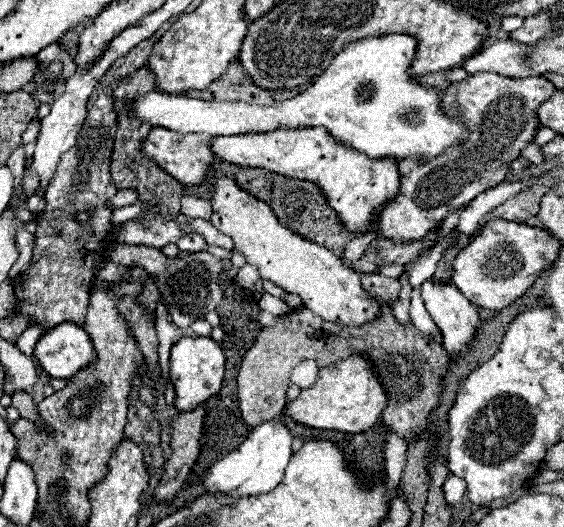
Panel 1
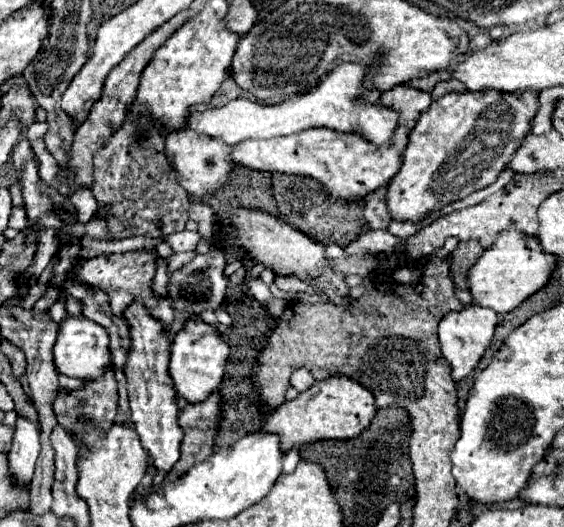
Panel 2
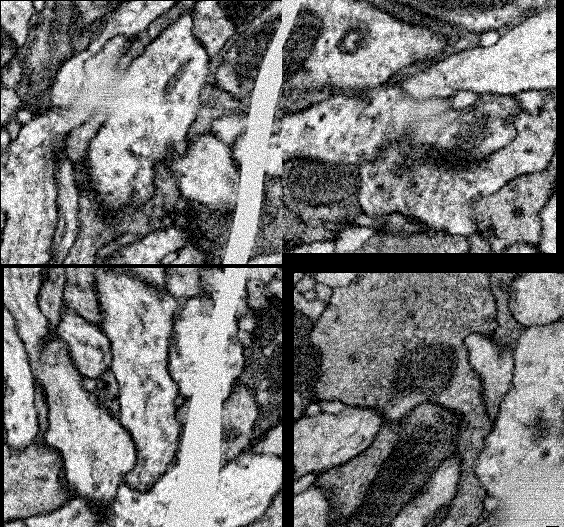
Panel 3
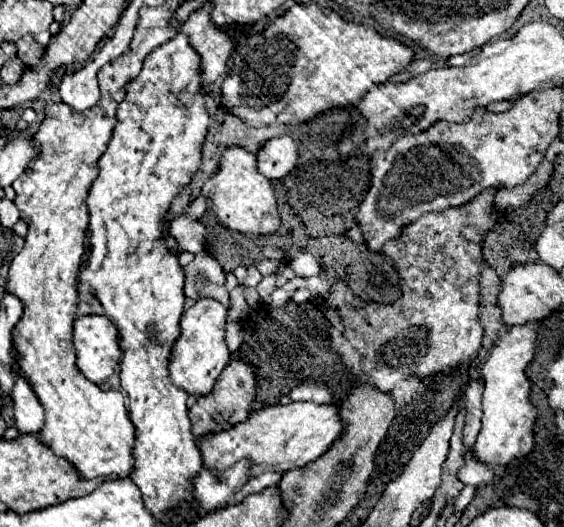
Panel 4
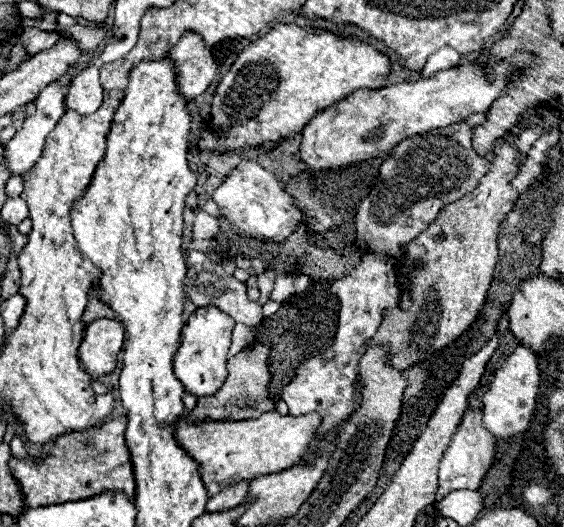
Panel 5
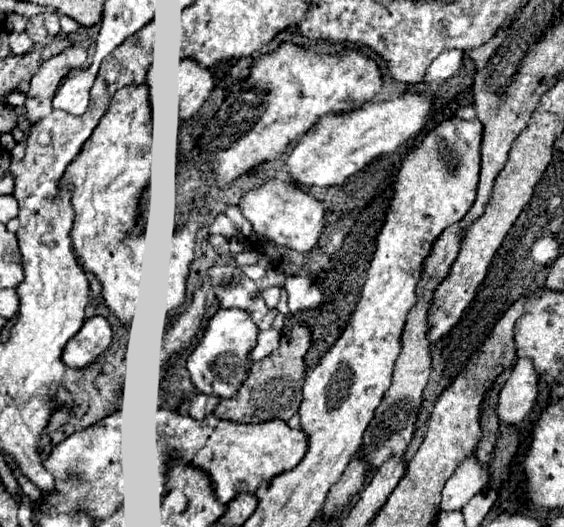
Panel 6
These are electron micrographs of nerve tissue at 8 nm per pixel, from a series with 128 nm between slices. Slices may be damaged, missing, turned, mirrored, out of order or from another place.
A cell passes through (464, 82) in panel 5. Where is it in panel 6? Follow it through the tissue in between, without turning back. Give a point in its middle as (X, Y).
(342, 146)

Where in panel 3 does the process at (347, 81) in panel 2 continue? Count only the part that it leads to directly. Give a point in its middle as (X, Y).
(227, 130)

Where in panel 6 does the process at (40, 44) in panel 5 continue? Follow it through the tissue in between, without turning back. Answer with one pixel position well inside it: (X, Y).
(36, 29)

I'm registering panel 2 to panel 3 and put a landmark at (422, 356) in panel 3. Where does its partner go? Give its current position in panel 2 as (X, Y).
(392, 343)

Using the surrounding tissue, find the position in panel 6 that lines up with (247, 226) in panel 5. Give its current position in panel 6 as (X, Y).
(259, 226)

